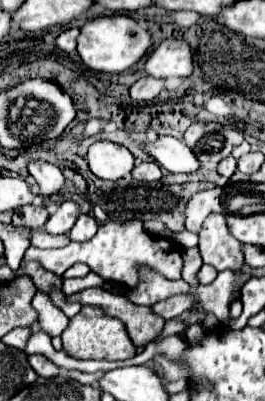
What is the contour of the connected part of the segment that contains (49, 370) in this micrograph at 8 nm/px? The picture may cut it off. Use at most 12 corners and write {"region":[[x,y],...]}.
{"region":[[29,355],[39,377],[55,377],[61,369],[45,355]]}

